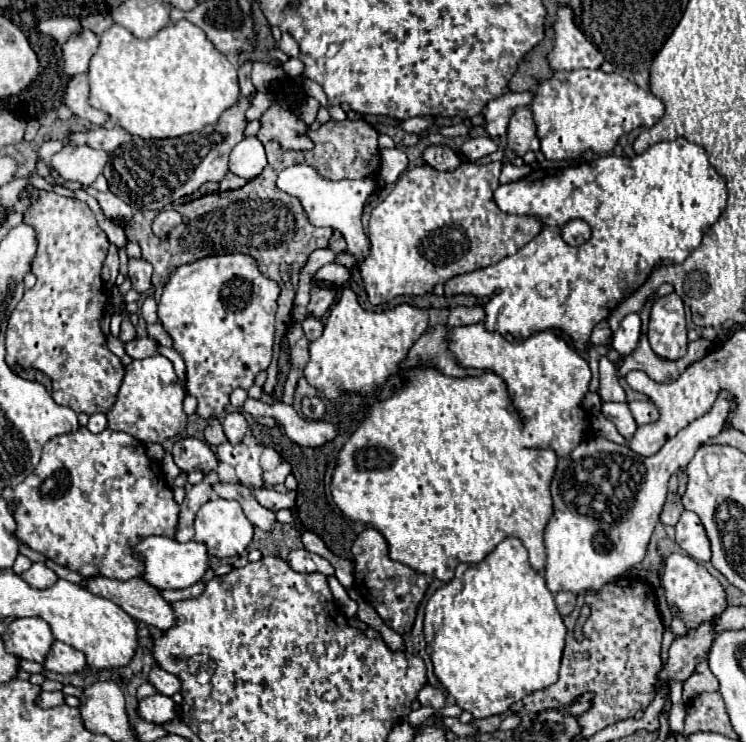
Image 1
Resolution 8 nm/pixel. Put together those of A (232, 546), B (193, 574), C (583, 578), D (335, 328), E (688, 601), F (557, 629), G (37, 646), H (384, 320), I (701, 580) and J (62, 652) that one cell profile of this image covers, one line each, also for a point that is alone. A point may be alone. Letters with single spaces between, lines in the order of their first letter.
A
B
C
D H
E I
F
G
J

